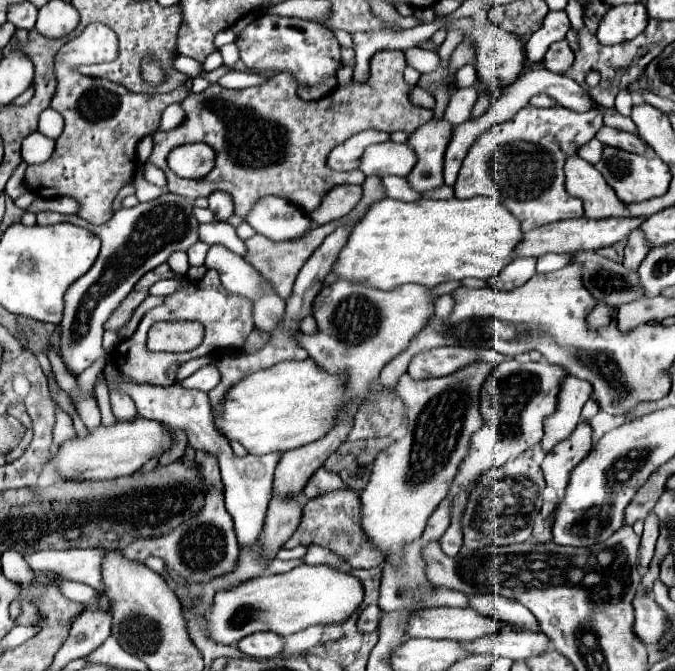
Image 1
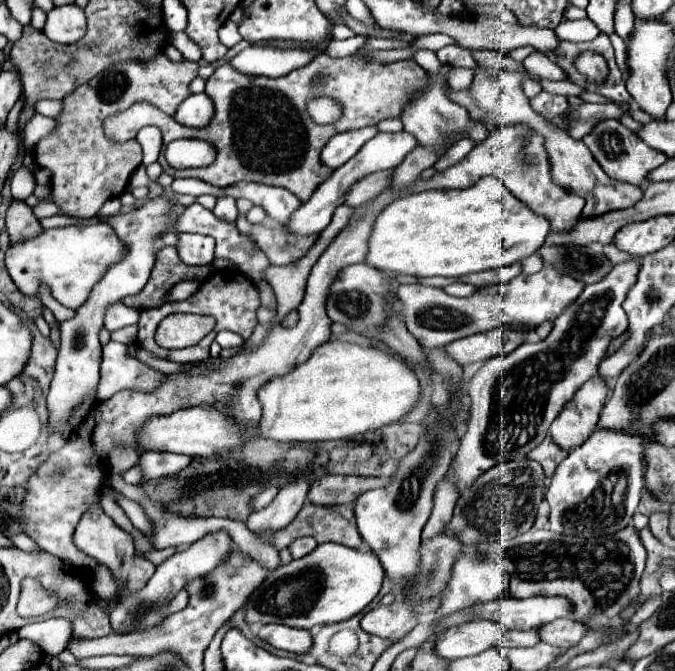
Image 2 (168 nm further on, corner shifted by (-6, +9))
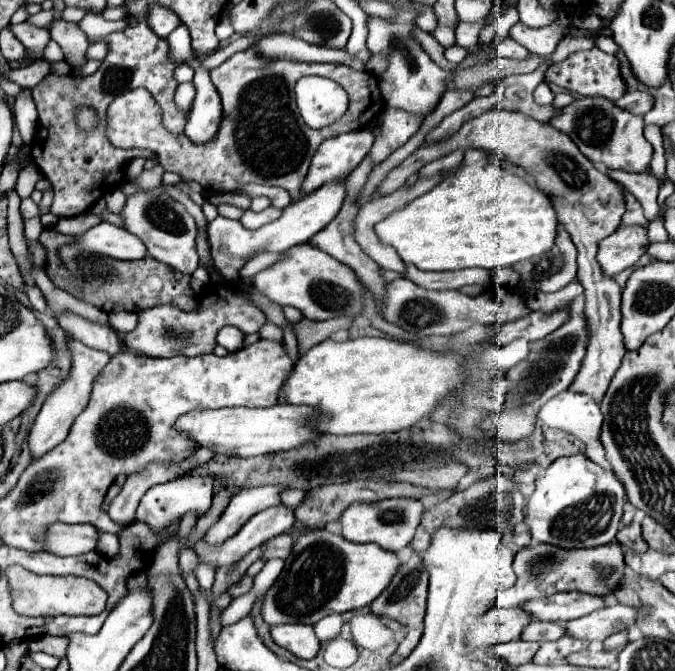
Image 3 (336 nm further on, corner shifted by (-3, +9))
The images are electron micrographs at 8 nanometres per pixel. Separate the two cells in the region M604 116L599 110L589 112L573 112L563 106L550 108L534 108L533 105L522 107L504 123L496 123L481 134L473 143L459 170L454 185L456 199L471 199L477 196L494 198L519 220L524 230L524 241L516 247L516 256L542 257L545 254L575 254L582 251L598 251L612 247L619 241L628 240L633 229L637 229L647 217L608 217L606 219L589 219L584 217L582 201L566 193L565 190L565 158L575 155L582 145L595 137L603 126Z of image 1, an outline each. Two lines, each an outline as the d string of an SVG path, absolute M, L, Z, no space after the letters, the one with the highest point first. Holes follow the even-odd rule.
M563 106L522 107L504 123L496 123L473 143L454 185L456 199L494 198L528 231L556 221L584 216L582 201L566 193L565 158L575 155L603 126L599 110L573 112Z
M578 217L556 221L552 224L542 225L536 229L524 232L524 241L516 247L516 256L542 257L545 254L575 254L582 251L598 251L605 247L612 247L619 241L628 240L633 229L637 229L647 220L647 217L608 217L606 219L589 219Z

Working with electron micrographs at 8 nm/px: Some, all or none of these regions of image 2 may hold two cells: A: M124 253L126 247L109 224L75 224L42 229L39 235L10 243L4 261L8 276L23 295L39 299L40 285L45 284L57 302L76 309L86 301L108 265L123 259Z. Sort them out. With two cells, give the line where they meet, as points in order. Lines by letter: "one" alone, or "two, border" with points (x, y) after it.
A: one

